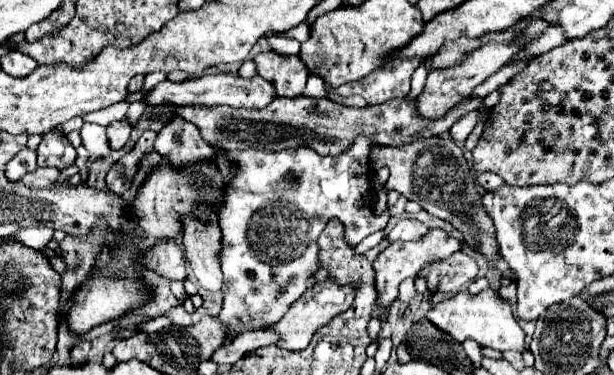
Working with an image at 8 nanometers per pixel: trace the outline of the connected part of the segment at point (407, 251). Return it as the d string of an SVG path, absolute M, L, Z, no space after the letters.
M429 229L423 237L419 239L413 239L413 241L395 241L391 243L377 259L375 259L375 285L377 285L377 291L379 291L379 305L375 307L375 313L373 315L379 315L377 311L381 307L389 307L395 299L397 299L397 293L399 293L399 283L407 277L417 277L419 271L427 265L431 265L435 259L447 259L451 257L455 251L461 249L461 243L451 237L447 231L443 229Z

